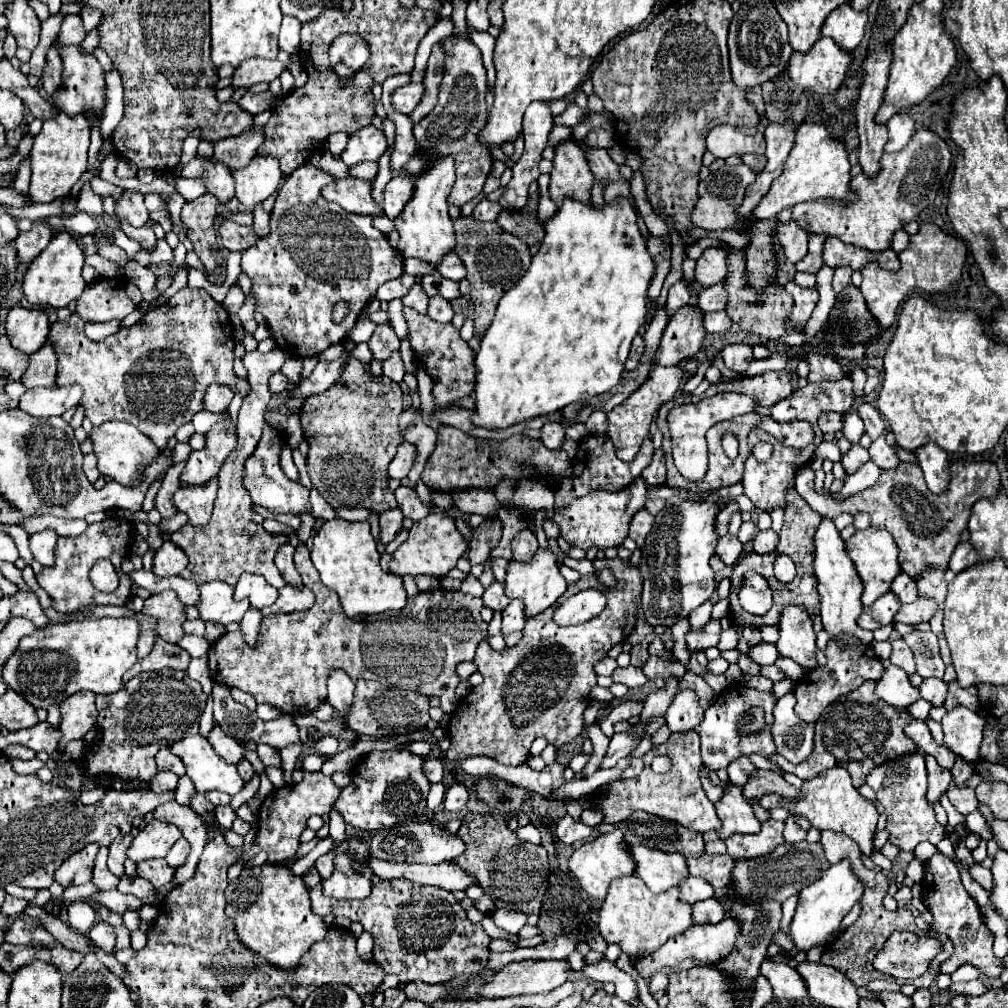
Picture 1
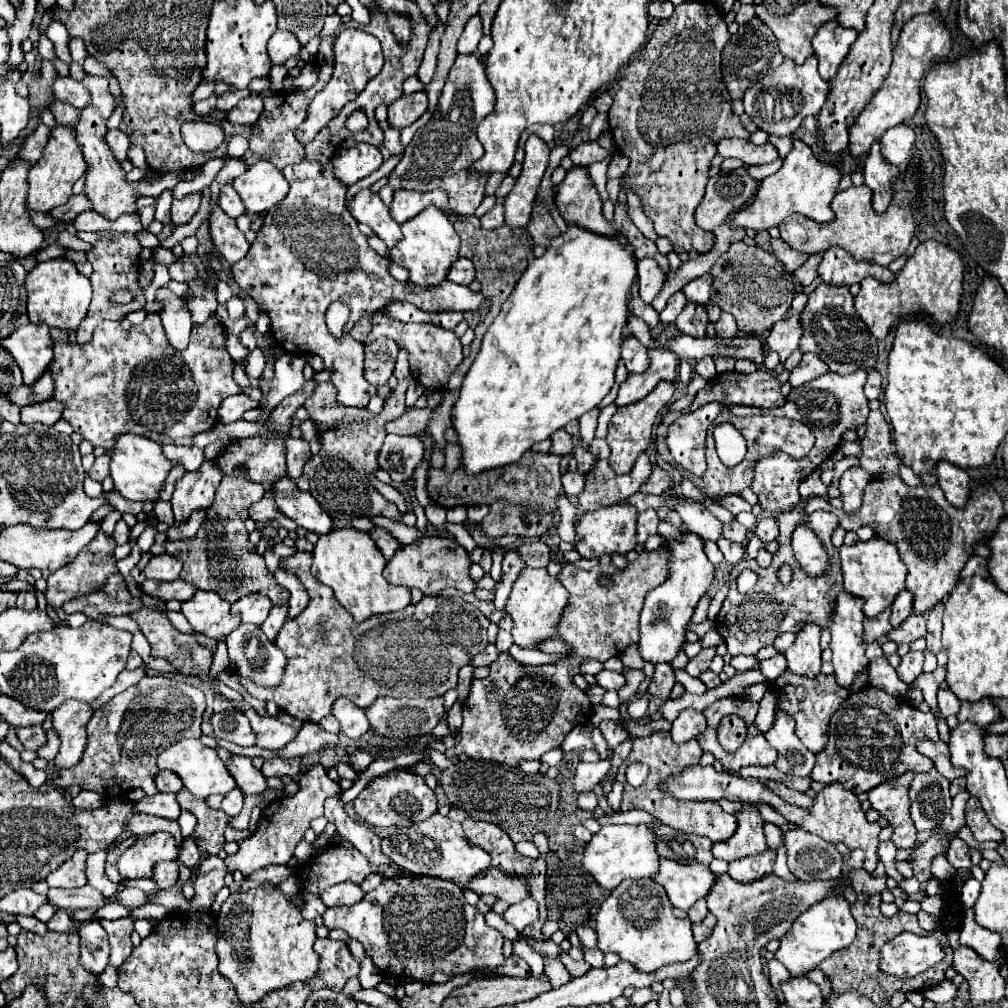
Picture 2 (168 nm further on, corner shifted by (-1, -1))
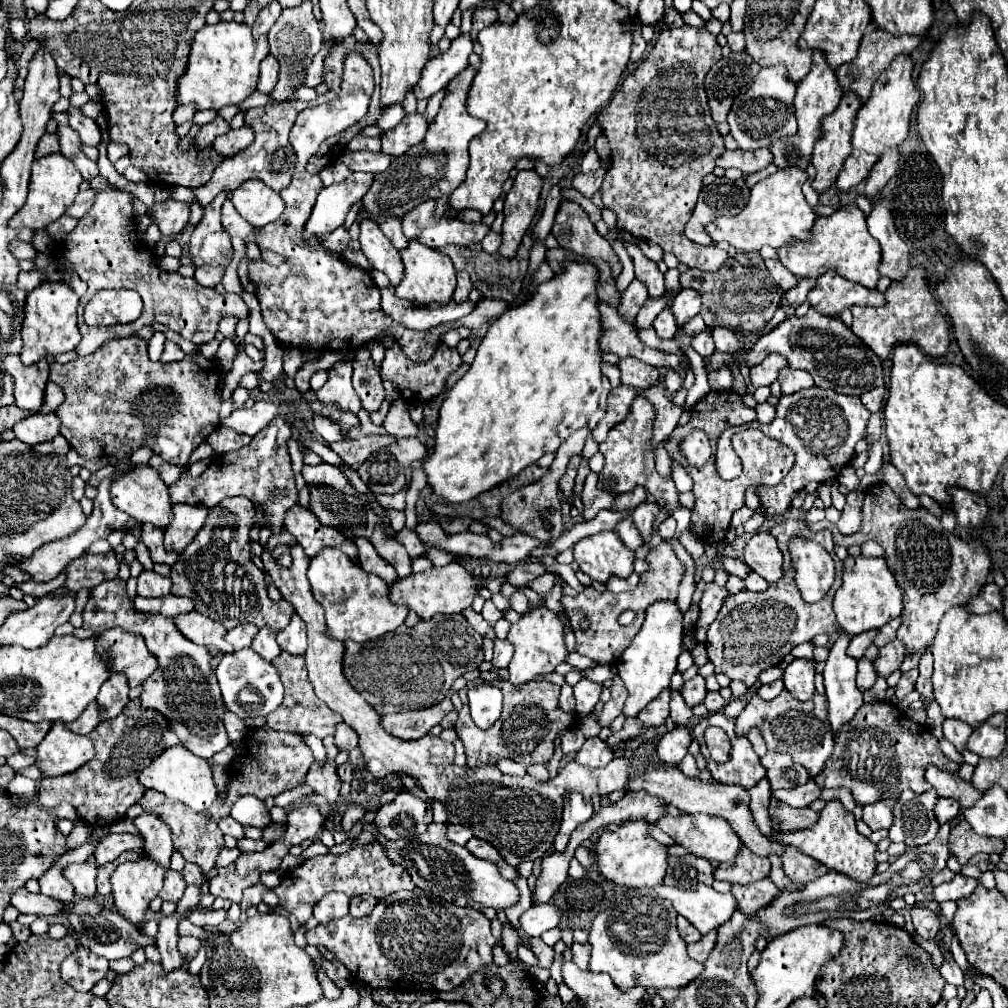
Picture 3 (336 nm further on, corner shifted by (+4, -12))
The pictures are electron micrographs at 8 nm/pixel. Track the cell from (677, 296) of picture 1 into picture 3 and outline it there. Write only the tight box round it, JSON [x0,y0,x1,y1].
[653,309,677,339]

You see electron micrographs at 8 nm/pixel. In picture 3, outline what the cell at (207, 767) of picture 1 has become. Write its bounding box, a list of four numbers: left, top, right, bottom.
[139,747,217,811]

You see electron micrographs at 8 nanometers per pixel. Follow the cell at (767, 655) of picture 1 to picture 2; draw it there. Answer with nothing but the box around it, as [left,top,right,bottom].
[760,654,786,682]

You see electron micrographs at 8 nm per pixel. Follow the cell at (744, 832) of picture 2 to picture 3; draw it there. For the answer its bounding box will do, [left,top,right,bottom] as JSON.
[713,847,771,885]

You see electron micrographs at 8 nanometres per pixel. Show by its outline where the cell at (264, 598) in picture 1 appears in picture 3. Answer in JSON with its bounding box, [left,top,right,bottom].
[225,623,257,649]

